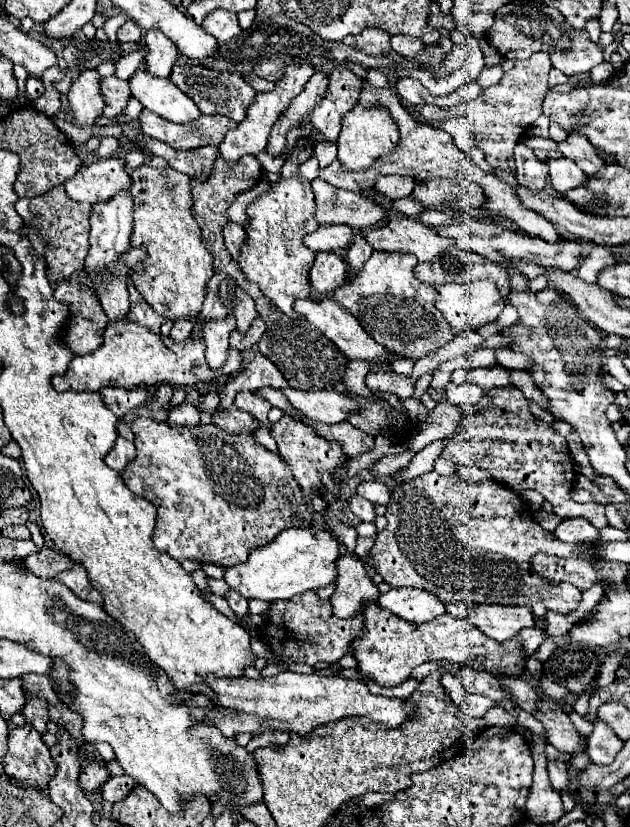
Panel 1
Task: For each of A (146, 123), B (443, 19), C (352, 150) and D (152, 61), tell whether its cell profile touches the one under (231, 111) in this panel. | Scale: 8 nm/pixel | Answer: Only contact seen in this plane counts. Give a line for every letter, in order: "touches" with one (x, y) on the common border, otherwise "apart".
A: touches (217, 113)
B: apart
C: apart
D: touches (171, 68)

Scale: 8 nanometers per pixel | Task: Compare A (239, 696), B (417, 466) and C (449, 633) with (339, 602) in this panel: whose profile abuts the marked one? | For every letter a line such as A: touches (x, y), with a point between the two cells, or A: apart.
A: apart
B: apart
C: touches (363, 605)

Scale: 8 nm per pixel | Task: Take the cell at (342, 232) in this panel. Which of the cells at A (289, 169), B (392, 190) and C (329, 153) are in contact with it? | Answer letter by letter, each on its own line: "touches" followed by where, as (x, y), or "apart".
A: touches (304, 243)
B: apart
C: apart

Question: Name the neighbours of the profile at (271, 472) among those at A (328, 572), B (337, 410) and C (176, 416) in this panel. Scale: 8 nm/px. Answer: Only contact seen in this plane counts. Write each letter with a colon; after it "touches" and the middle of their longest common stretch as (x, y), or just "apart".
A: touches (267, 542)
B: apart
C: touches (183, 425)

